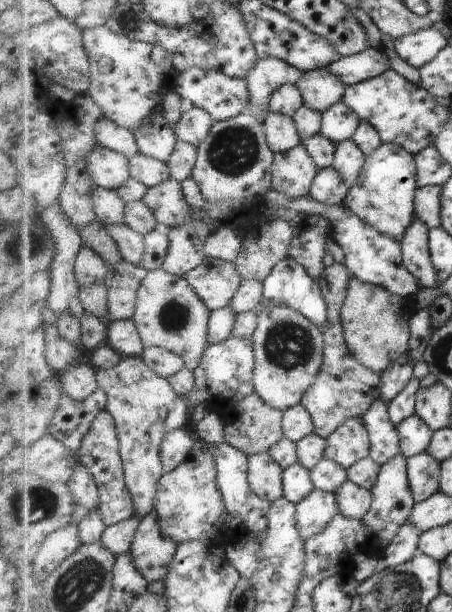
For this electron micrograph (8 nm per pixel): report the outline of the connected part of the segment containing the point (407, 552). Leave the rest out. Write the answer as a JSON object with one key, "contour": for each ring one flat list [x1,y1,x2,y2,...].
{"contour":[[412,522,406,523,398,532,397,538,392,540,387,549,383,550,384,555,380,568,398,566,414,560,421,549,419,545,421,534,418,526,414,526]]}

